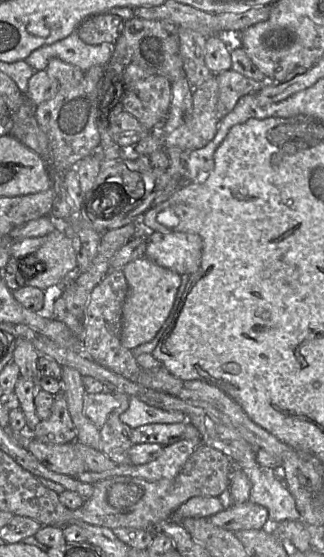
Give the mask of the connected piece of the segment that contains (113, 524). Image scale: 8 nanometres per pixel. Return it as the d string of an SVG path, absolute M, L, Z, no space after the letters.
M200 443L172 479L148 481L132 476L115 476L94 483L92 496L80 508L72 510L72 518L112 530L119 527L155 530L190 498L219 497L227 491L234 468L235 463L222 451Z

